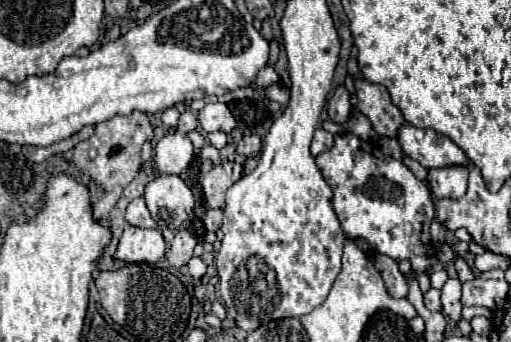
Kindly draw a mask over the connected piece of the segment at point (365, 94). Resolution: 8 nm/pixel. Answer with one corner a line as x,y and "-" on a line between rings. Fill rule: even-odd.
363,78
355,80
355,92
359,98
359,112
365,114
379,136
395,138
397,130
405,124
401,110
391,102
385,86
371,84

